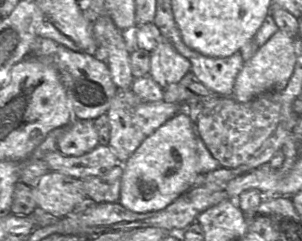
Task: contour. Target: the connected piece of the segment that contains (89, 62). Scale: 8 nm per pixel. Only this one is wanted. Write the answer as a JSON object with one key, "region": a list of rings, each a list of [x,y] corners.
{"region":[[[40,36],[34,40],[29,57],[34,57],[42,63],[55,67],[65,87],[70,108],[75,118],[95,120],[107,113],[118,87],[113,82],[106,62],[84,52],[72,51],[52,39]]]}

